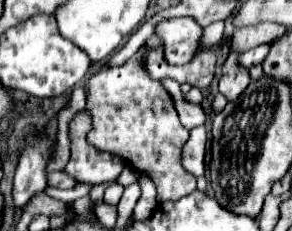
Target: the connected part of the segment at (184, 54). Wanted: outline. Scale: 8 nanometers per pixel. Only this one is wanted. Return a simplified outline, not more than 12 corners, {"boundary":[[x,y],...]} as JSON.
{"boundary":[[192,17],[156,27],[166,61],[186,65],[204,49],[202,27]]}

